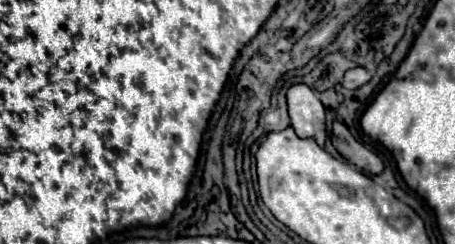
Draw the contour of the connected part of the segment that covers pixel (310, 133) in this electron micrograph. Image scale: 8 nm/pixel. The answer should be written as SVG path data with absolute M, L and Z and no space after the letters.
M294 85L286 91L288 115L292 129L302 139L316 139L318 145L326 139L326 109L318 99L318 93L308 85Z

